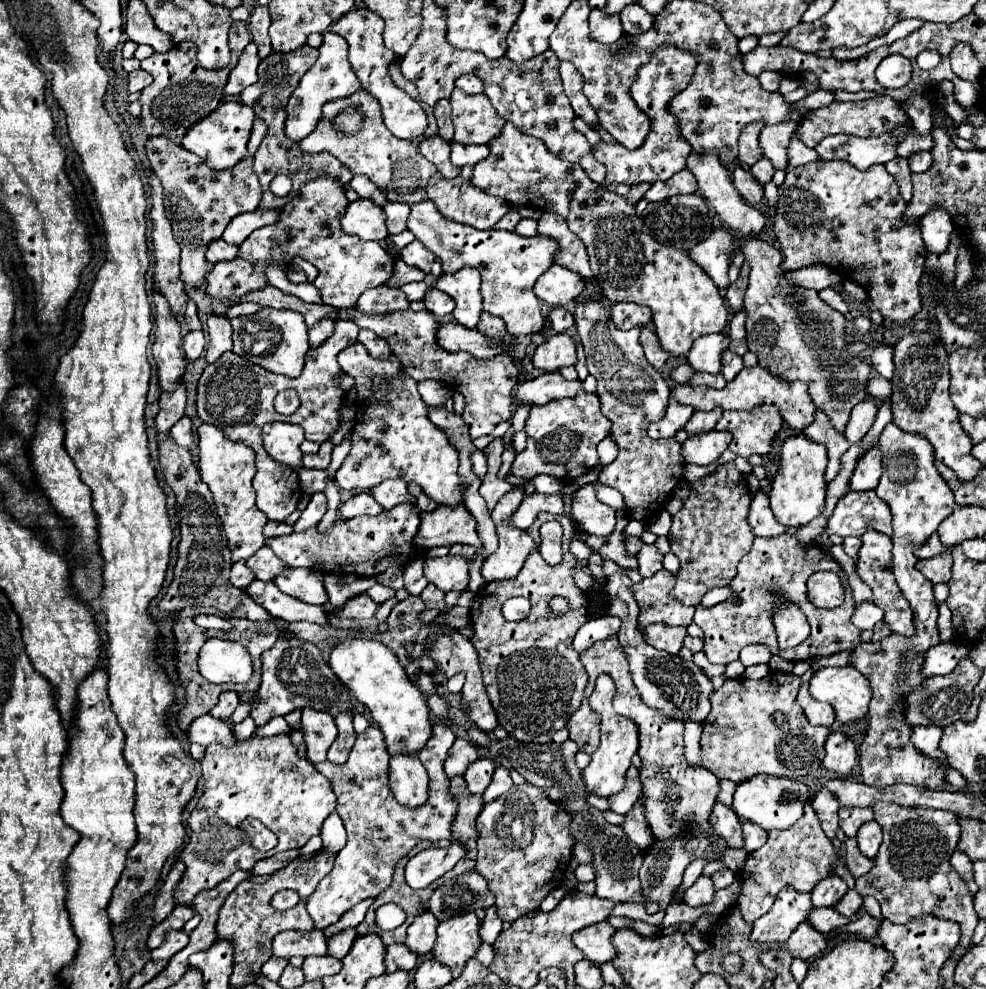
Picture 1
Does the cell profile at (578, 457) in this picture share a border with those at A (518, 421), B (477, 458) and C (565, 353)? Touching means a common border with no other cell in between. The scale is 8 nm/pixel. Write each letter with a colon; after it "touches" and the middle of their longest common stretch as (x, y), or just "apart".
A: touches (527, 417)
B: apart
C: apart

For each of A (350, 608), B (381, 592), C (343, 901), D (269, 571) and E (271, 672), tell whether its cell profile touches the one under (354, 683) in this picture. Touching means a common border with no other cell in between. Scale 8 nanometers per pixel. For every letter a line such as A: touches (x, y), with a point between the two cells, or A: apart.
A: apart
B: apart
C: touches (383, 738)
D: apart
E: touches (337, 676)

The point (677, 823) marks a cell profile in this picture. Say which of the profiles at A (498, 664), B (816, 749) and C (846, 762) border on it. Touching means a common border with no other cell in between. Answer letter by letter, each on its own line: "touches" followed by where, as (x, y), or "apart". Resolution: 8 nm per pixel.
A: touches (583, 689)
B: touches (710, 771)
C: apart

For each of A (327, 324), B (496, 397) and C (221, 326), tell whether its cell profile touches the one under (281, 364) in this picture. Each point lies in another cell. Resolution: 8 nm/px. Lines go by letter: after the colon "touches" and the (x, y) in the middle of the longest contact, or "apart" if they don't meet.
A: touches (307, 338)
B: touches (290, 309)
C: touches (232, 334)

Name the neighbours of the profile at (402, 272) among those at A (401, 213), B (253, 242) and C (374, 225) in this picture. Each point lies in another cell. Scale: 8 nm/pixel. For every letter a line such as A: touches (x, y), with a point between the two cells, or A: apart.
A: apart
B: touches (393, 270)
C: apart

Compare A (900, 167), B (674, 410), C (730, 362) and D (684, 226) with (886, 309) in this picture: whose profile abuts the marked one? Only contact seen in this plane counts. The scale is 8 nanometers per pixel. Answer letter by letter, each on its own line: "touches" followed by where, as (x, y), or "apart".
A: touches (896, 183)
B: apart
C: apart
D: apart

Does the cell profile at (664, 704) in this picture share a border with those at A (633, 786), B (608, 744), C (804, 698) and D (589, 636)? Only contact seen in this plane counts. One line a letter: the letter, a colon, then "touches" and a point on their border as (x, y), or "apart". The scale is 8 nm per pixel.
A: apart
B: apart
C: apart
D: touches (617, 618)

